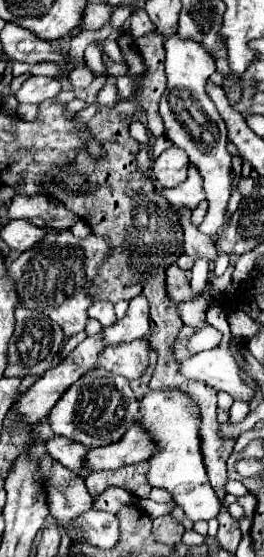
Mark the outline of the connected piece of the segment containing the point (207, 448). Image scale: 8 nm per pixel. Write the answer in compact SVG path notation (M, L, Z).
M150 33L142 35L136 39L138 49L144 55L144 61L148 65L148 71L144 75L144 81L132 101L122 101L116 103L114 107L106 107L100 103L90 105L88 109L78 113L78 119L90 127L92 135L100 139L100 143L106 149L106 155L100 159L90 159L86 157L86 151L78 155L76 161L76 171L88 177L88 193L70 193L64 191L62 185L56 182L47 181L46 187L51 190L52 195L66 205L68 211L72 211L76 217L86 221L92 227L94 235L102 235L110 241L112 251L110 255L102 261L98 275L92 279L88 287L88 295L98 301L110 301L116 303L120 299L132 299L130 293L134 295L144 295L150 301L150 313L152 313L152 333L150 333L150 345L158 353L158 365L154 371L154 383L158 389L180 389L186 391L192 401L198 405L200 411L200 439L202 439L202 455L204 455L204 465L208 479L216 491L216 495L222 499L224 497L224 483L228 481L226 475L226 459L230 457L234 449L234 439L222 439L218 435L220 423L216 419L216 391L208 387L202 381L186 379L180 375L180 361L191 354L188 349L188 339L177 339L180 329L184 327L176 303L168 297L166 285L164 285L164 275L166 269L176 263L176 259L184 253L184 229L180 225L176 209L156 193L156 187L152 185L152 179L142 173L136 165L136 155L140 151L140 143L128 135L128 125L130 125L130 115L134 109L140 109L140 103L158 103L166 79L164 79L164 45L160 35Z

